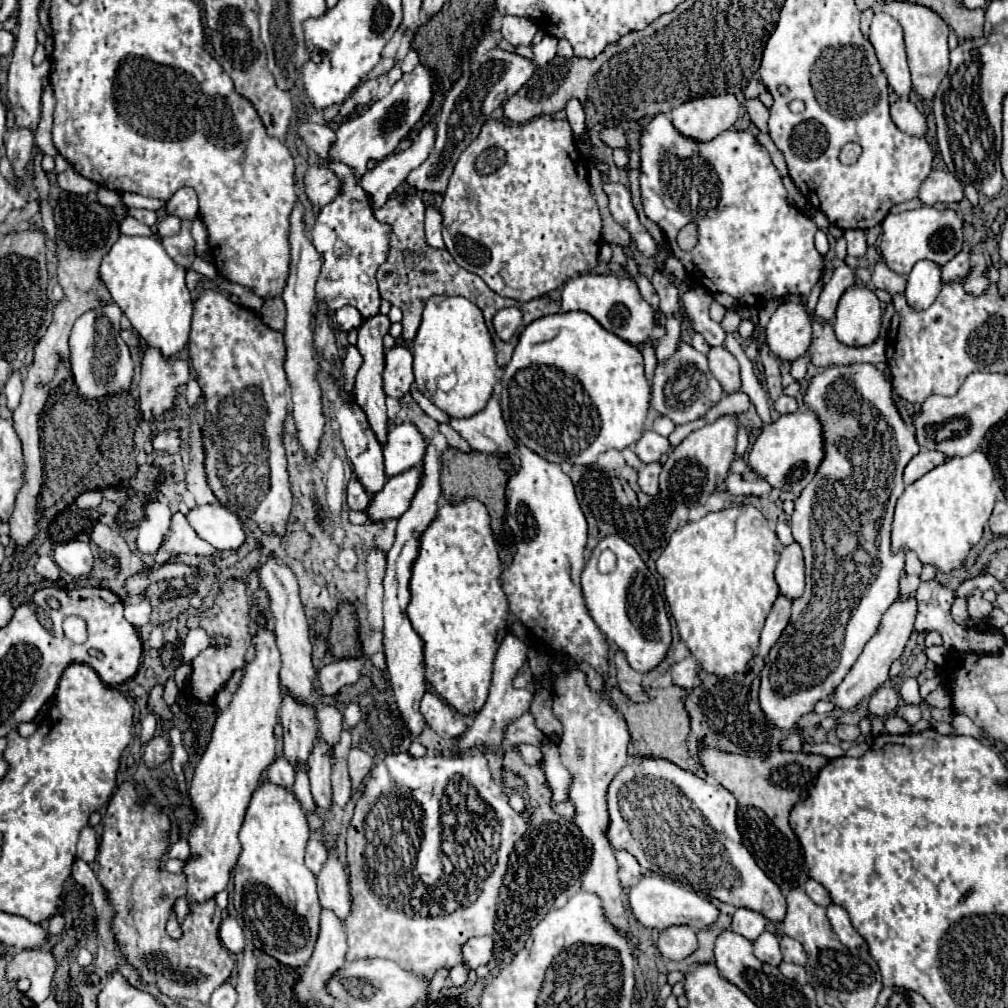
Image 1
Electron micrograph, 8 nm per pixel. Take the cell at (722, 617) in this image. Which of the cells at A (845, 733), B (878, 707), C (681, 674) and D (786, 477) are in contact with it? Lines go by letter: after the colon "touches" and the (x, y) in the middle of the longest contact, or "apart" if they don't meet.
A: apart
B: apart
C: touches (696, 661)
D: apart

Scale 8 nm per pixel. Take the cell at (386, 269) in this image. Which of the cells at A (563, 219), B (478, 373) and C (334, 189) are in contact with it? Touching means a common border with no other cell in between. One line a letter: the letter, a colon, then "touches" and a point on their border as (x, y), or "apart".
A: touches (487, 284)
B: touches (477, 307)
C: apart

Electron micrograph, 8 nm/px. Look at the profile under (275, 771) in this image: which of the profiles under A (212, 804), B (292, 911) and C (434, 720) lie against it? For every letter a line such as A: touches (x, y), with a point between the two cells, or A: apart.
A: touches (267, 767)
B: touches (277, 784)
C: apart

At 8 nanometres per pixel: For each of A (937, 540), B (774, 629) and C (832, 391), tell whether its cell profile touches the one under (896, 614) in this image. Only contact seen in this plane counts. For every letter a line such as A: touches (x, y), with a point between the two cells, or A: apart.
A: apart
B: apart
C: touches (863, 648)

